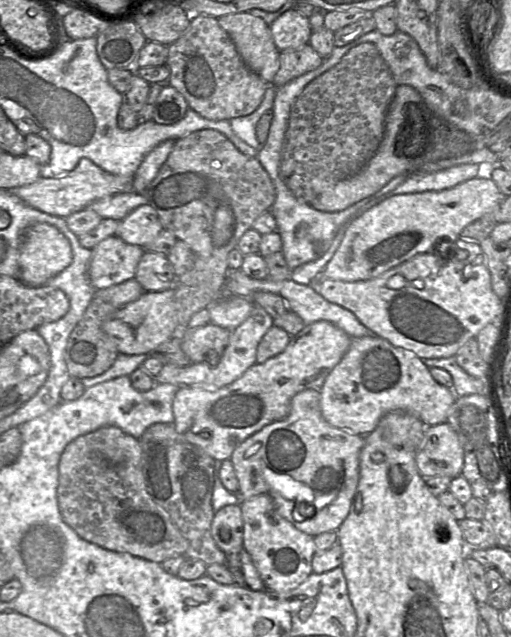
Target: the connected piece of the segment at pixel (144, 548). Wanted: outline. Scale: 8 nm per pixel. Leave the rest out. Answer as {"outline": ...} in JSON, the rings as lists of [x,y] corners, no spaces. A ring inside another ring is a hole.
{"outline":[[[116,426],[101,427],[65,447],[58,471],[61,516],[82,539],[160,564],[172,557],[186,556],[188,540],[148,492],[138,439]]]}

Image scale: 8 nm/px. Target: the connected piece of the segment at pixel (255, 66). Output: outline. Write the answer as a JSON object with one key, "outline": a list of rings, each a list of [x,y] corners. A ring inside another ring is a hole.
{"outline":[[[248,12],[222,16],[217,20],[219,26],[230,36],[245,65],[271,86],[279,69],[280,51],[273,41],[270,25],[266,24],[261,18],[255,17]]]}

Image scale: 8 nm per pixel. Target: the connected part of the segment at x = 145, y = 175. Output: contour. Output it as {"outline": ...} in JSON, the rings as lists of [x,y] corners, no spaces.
{"outline":[[[166,140],[151,150],[133,176],[133,191],[143,194],[171,153],[176,140]]]}

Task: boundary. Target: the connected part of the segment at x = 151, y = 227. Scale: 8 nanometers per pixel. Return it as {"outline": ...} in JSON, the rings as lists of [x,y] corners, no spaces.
{"outline":[[[141,205],[119,221],[115,236],[127,244],[142,248],[149,246],[163,226],[156,211],[149,205]]]}

